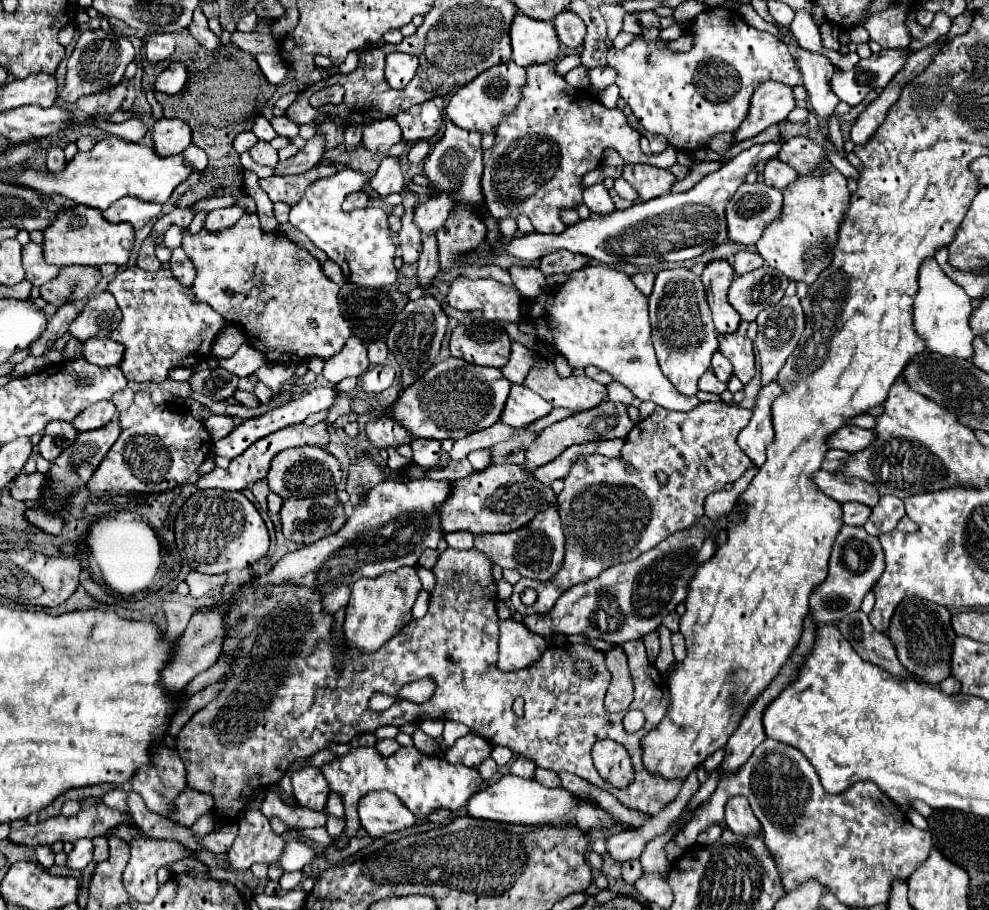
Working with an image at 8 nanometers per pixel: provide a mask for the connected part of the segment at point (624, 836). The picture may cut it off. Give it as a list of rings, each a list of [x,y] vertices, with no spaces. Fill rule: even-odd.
[[[693,770],[693,773],[683,781],[683,787],[679,791],[679,795],[669,803],[665,805],[657,815],[649,817],[641,827],[637,829],[629,829],[629,831],[621,831],[621,833],[615,833],[607,839],[607,851],[609,851],[609,857],[613,857],[615,861],[629,861],[629,859],[639,859],[641,853],[643,853],[643,847],[657,835],[661,835],[667,825],[671,821],[675,821],[683,811],[685,807],[689,805],[689,801],[693,799],[693,795],[699,791],[699,781],[697,777],[697,770]]]

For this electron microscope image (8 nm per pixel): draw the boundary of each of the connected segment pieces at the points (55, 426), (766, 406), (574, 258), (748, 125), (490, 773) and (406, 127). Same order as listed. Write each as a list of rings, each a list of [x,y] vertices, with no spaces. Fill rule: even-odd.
[[[53,421],[45,427],[45,433],[37,445],[39,455],[47,461],[55,461],[67,447],[73,445],[75,437],[77,437],[77,431],[71,423]]]
[[[777,381],[765,385],[759,391],[759,397],[757,397],[757,403],[753,407],[753,417],[751,417],[749,425],[737,437],[739,447],[745,451],[745,455],[757,467],[761,467],[765,463],[765,449],[775,439],[773,421],[771,421],[771,405],[781,393],[783,393],[783,387]]]
[[[559,249],[559,251],[553,251],[553,253],[545,255],[541,259],[539,269],[545,275],[553,275],[553,273],[573,273],[577,269],[583,269],[587,263],[589,263],[589,257],[577,255],[577,253],[565,251],[565,249]]]
[[[767,81],[759,85],[751,97],[747,117],[733,133],[735,141],[751,139],[769,125],[785,121],[787,115],[793,111],[793,107],[795,107],[795,99],[789,85],[777,81]]]
[[[487,757],[487,759],[479,765],[479,773],[481,773],[481,777],[485,777],[485,781],[491,781],[491,779],[495,777],[495,773],[497,773],[495,761],[493,761],[491,757]]]
[[[435,97],[427,103],[413,105],[413,109],[397,113],[393,119],[397,121],[397,125],[403,127],[403,141],[405,143],[427,141],[427,139],[435,137],[435,133],[441,127],[443,99]],[[405,119],[407,119],[407,123],[405,123]]]

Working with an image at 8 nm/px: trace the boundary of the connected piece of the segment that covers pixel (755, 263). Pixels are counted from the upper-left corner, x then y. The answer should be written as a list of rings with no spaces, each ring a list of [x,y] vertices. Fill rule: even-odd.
[[[739,251],[735,253],[733,257],[733,269],[735,269],[735,275],[741,275],[741,273],[749,273],[757,267],[763,267],[765,265],[765,259],[755,253],[755,251]]]

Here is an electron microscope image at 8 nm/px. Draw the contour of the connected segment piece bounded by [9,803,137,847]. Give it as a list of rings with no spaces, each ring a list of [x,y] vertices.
[[[91,803],[89,807],[83,807],[83,809],[79,811],[79,815],[73,815],[73,817],[57,815],[57,817],[51,817],[51,819],[47,819],[47,821],[43,821],[43,823],[39,821],[39,823],[35,823],[35,825],[25,825],[23,829],[13,829],[13,831],[9,833],[9,841],[21,843],[21,845],[31,845],[31,847],[43,845],[43,843],[53,845],[55,841],[75,843],[77,839],[101,837],[101,835],[105,835],[105,833],[109,831],[109,827],[117,827],[117,825],[129,825],[131,829],[137,829],[137,827],[133,827],[131,819],[129,819],[125,813],[121,813],[121,811],[117,811],[117,809],[111,809],[111,807],[103,805],[103,803]]]

